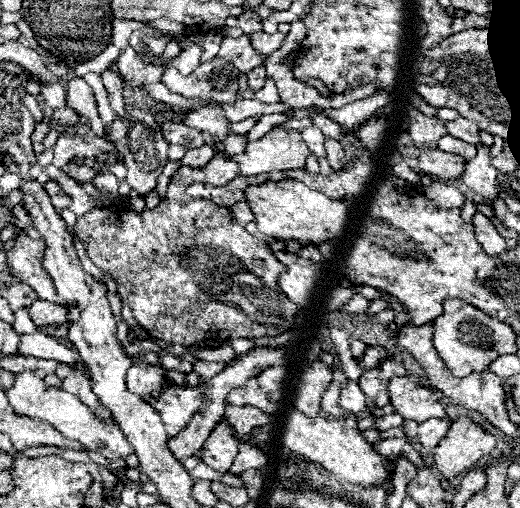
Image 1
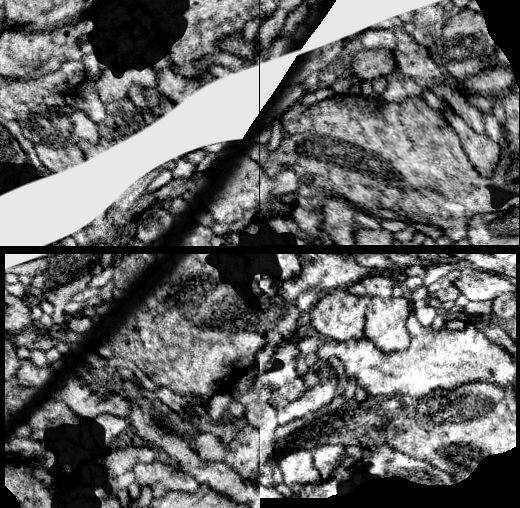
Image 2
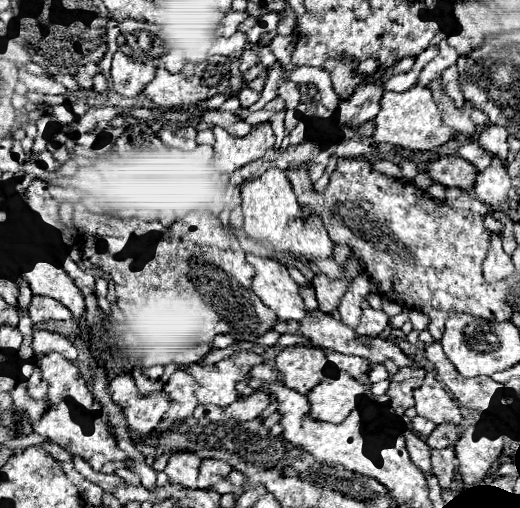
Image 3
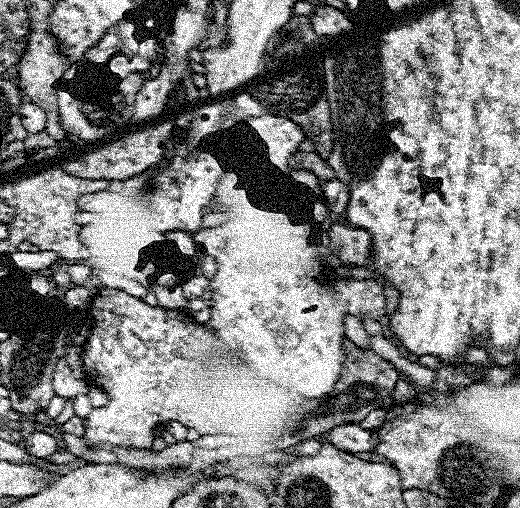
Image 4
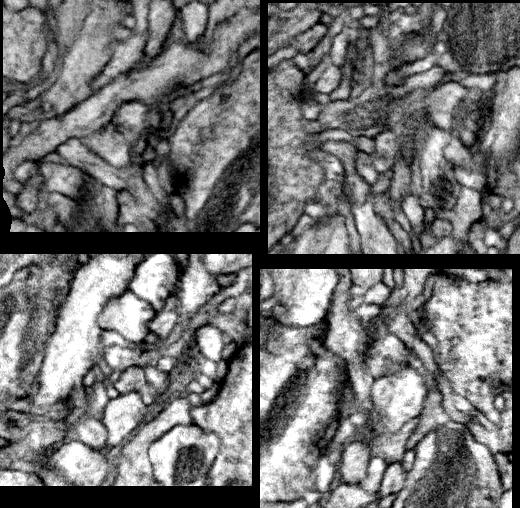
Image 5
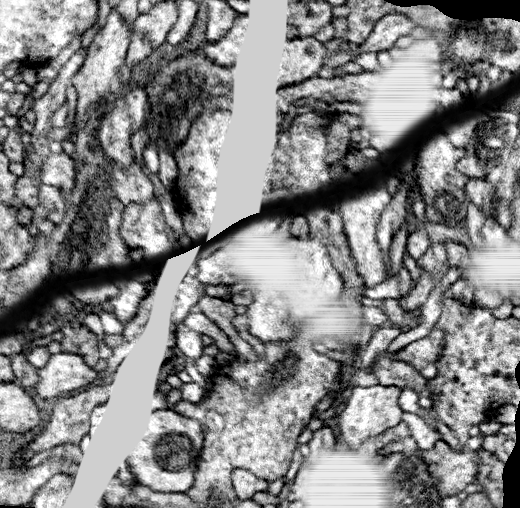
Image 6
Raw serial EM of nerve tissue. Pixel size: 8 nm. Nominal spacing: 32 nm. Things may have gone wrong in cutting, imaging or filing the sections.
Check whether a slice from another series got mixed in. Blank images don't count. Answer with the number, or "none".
4

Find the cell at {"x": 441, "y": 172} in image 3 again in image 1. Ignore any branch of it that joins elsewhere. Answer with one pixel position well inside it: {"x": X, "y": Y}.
{"x": 441, "y": 165}

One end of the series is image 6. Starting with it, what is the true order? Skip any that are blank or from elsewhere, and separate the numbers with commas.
6, 3, 2, 5, 1

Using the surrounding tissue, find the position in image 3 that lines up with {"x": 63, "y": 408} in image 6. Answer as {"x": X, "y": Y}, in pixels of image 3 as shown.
{"x": 468, "y": 402}

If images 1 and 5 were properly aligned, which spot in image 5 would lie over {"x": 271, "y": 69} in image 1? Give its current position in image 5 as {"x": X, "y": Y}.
{"x": 451, "y": 242}

